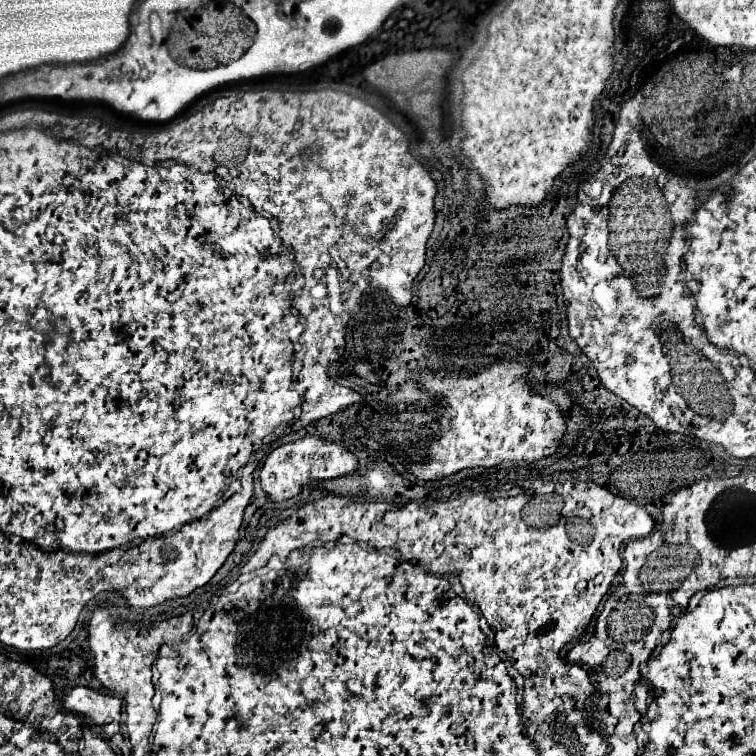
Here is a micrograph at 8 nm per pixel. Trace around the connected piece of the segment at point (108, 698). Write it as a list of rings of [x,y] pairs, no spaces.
[[[71,686],[63,694],[63,706],[69,712],[77,712],[87,716],[97,726],[105,726],[103,732],[113,736],[119,732],[121,722],[121,700],[111,694],[103,694],[85,686]]]

